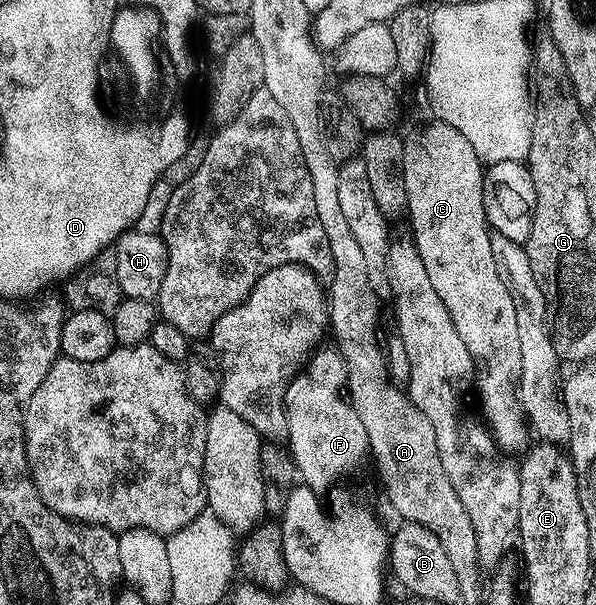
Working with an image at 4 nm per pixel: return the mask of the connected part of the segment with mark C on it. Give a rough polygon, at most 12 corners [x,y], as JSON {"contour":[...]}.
{"contour":[[459,129],[404,136],[411,238],[473,358],[502,452],[531,428],[517,400],[515,304]]}

